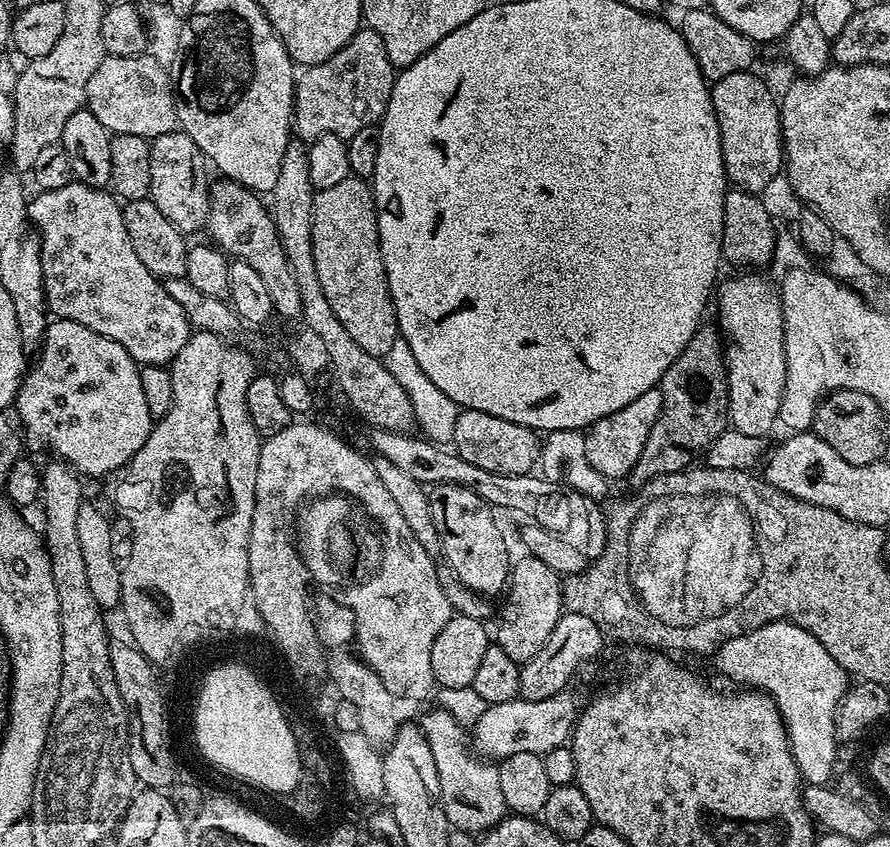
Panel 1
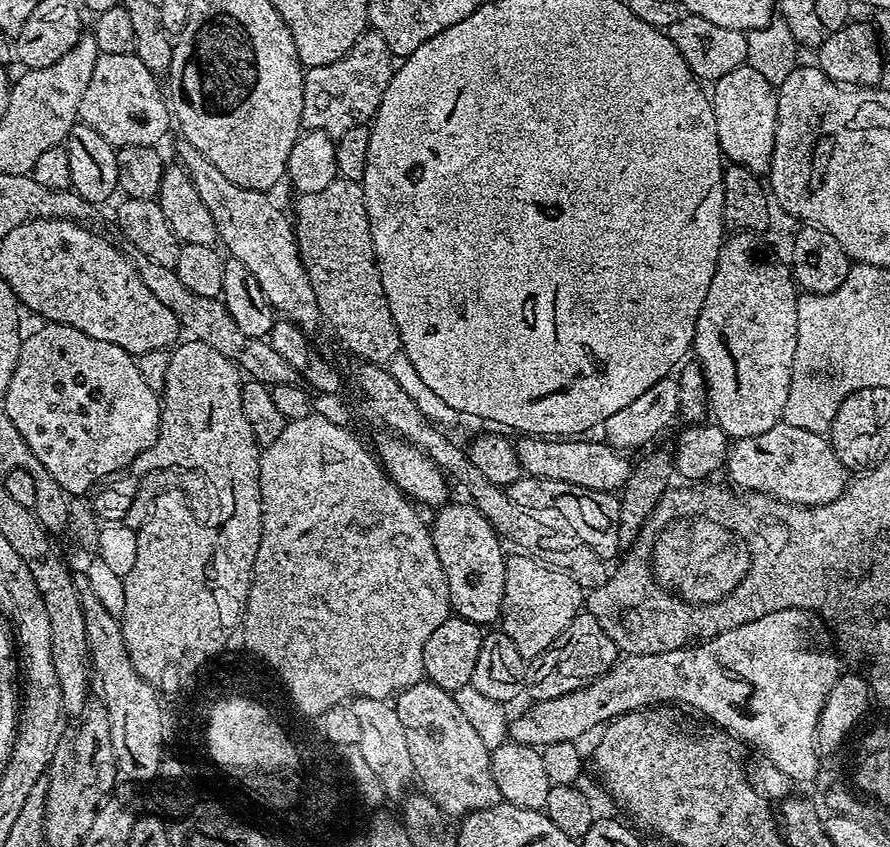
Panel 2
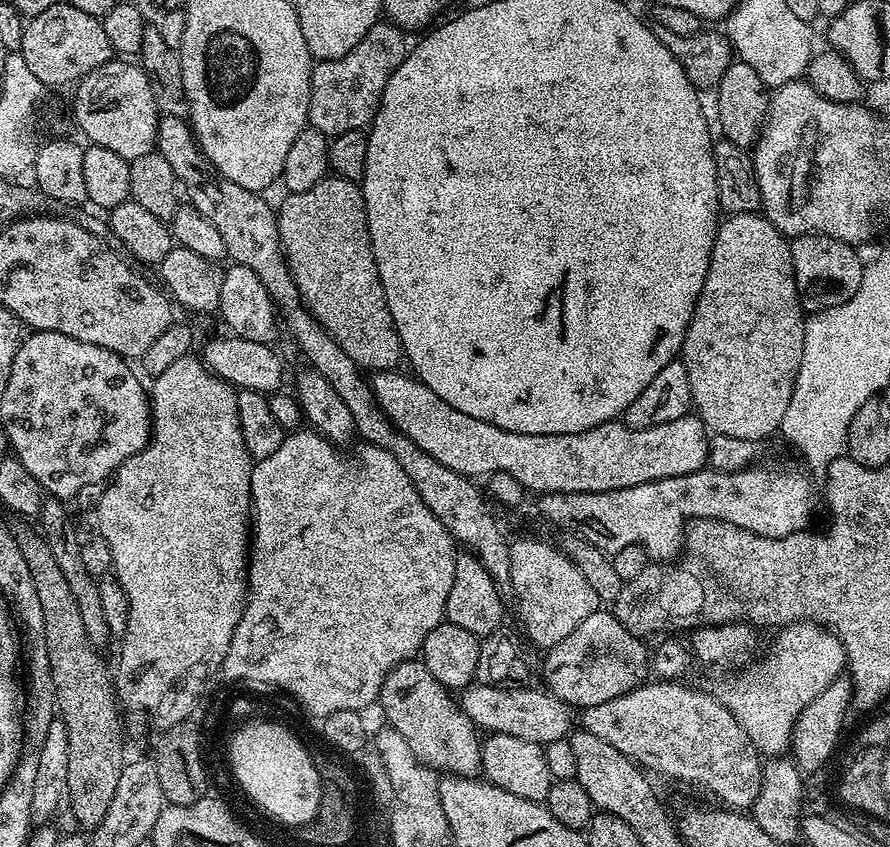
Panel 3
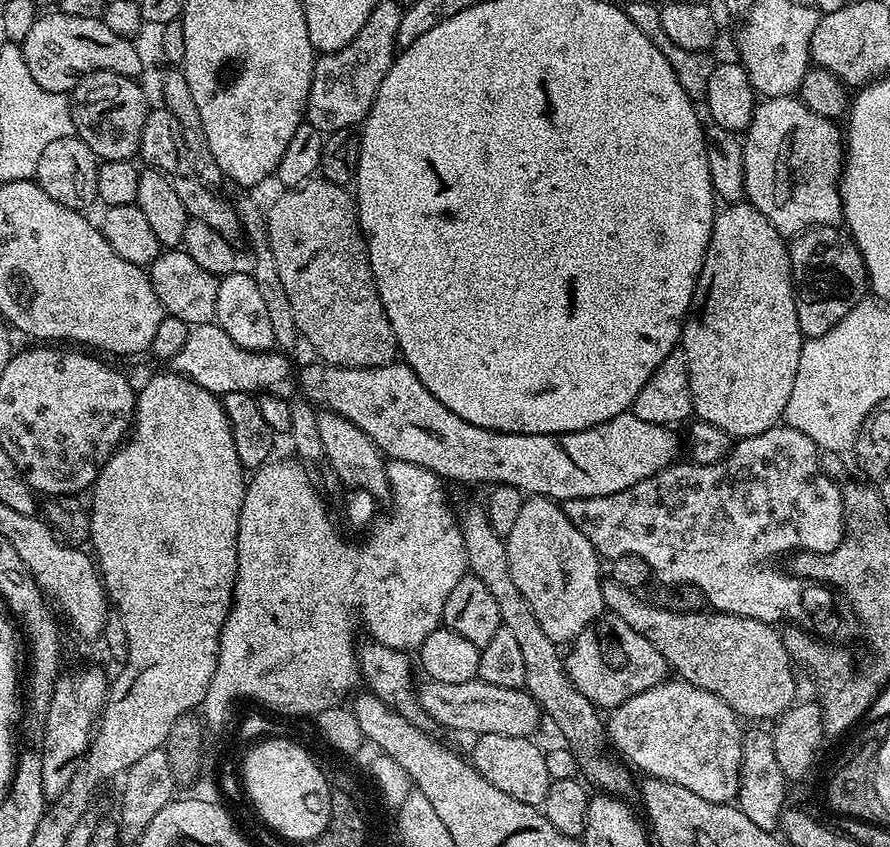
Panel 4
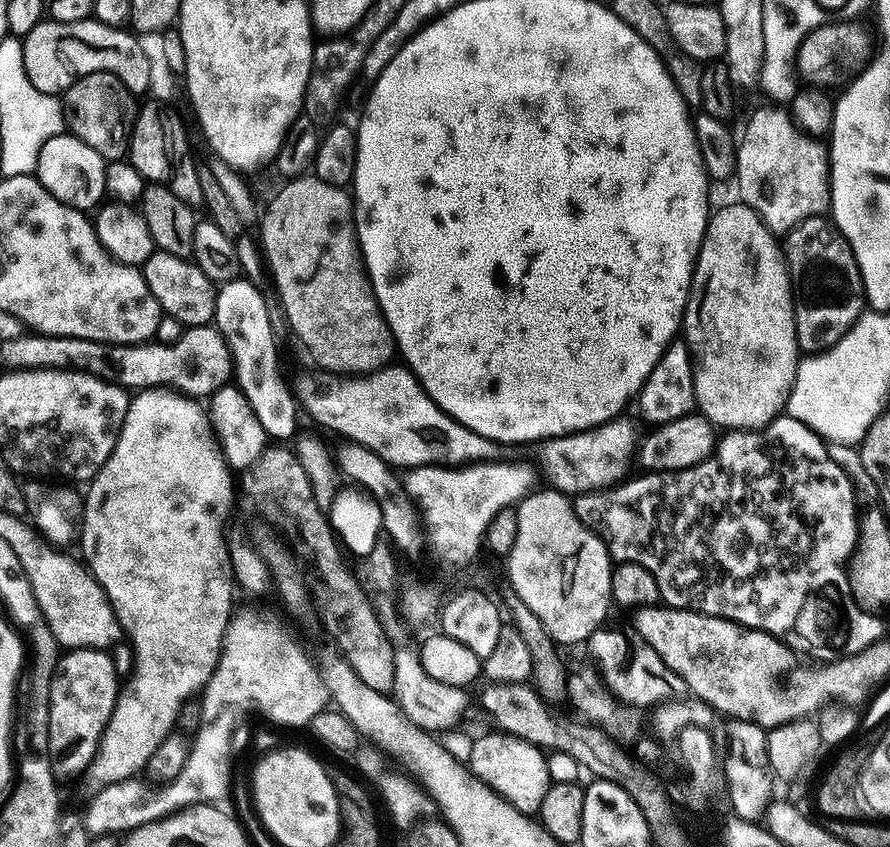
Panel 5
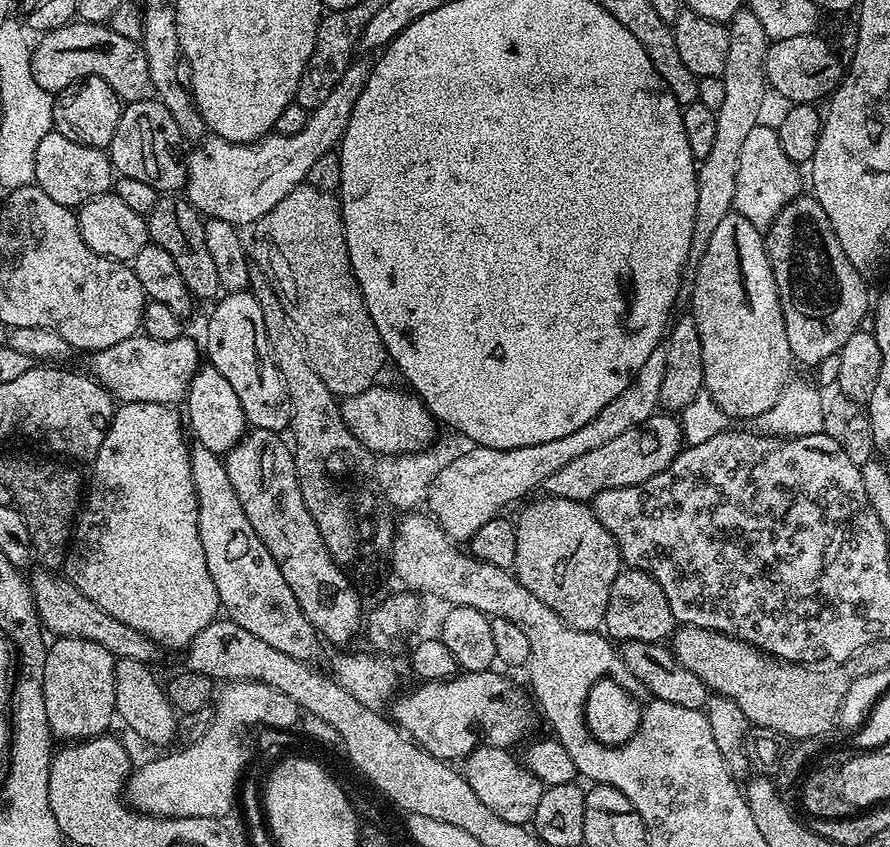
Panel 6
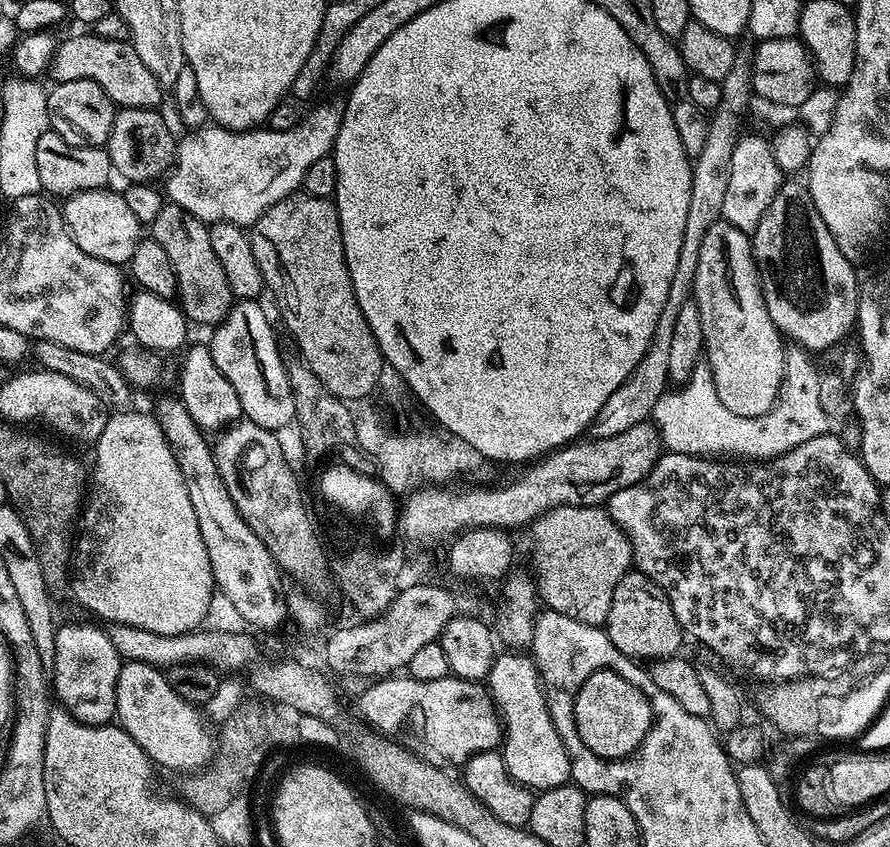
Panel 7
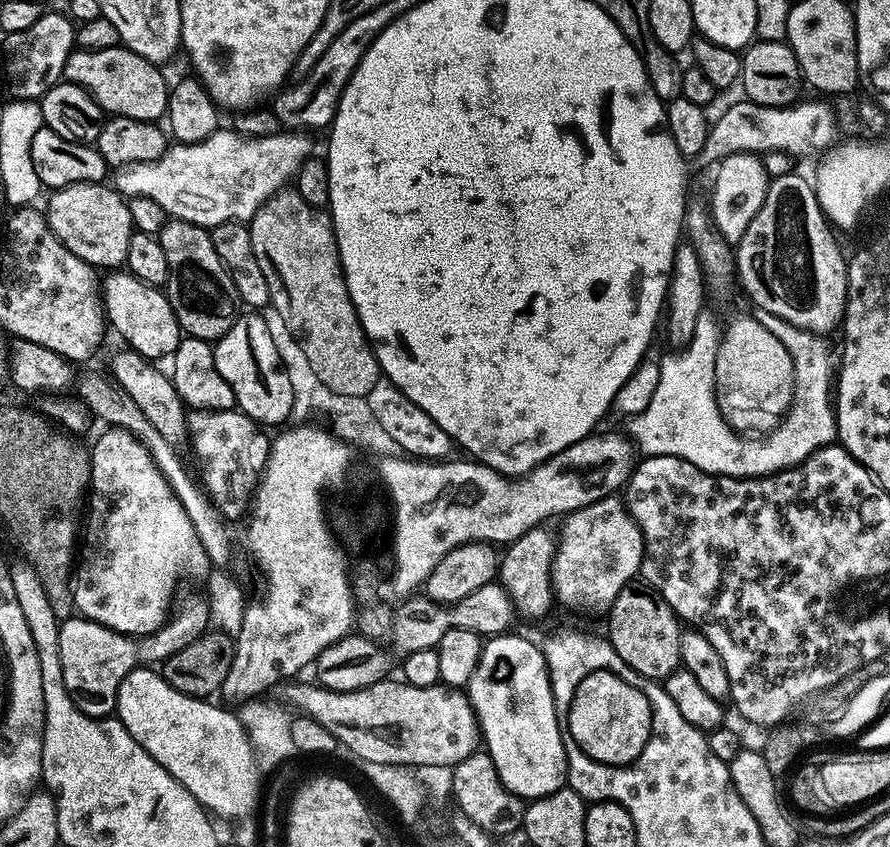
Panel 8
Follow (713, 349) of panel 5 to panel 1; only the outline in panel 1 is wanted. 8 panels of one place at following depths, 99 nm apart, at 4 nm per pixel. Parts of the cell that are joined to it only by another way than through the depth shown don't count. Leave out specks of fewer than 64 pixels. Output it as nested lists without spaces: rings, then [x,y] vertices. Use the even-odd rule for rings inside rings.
[[[748,274],[752,276],[736,276],[733,280],[728,280],[724,285],[721,283],[720,288],[720,316],[724,319],[724,328],[722,324],[722,336],[726,341],[724,349],[724,359],[728,365],[728,418],[731,427],[735,431],[746,434],[747,436],[764,436],[772,428],[772,423],[777,423],[780,415],[780,403],[783,400],[784,387],[787,384],[787,358],[786,350],[784,349],[784,310],[781,304],[781,297],[778,295],[777,289],[771,288],[766,284],[758,274]]]

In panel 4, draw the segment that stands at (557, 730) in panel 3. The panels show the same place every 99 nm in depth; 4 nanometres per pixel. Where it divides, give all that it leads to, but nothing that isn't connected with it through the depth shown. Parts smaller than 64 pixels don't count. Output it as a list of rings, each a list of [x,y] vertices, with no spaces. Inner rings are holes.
[[[478,678],[475,680],[471,680],[468,683],[438,683],[436,681],[425,681],[424,685],[419,685],[417,700],[420,702],[420,707],[425,712],[425,715],[430,719],[436,720],[438,723],[452,728],[454,730],[460,730],[462,732],[472,732],[471,735],[484,735],[484,734],[505,734],[510,737],[533,737],[536,733],[534,733],[539,724],[540,720],[542,721],[542,709],[540,705],[537,703],[535,699],[525,689],[518,688],[506,688],[500,686],[491,686],[490,683],[482,683]]]

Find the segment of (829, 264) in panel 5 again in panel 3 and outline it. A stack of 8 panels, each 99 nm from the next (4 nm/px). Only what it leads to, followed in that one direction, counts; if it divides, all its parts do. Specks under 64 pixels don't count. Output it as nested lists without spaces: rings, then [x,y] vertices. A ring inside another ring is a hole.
[[[807,232],[804,236],[795,237],[791,241],[792,265],[796,289],[800,295],[800,306],[805,313],[813,314],[831,307],[841,306],[850,301],[862,283],[865,261],[855,247],[838,238],[824,236],[820,232]]]

